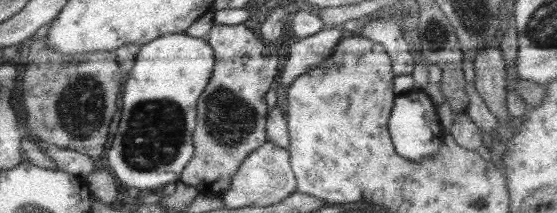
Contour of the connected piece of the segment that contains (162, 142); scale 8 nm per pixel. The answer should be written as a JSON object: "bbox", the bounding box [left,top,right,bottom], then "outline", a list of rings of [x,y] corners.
{"bbox":[107,32,214,193],"outline":[[[184,32],[159,36],[140,46],[135,65],[123,89],[123,109],[117,133],[107,151],[109,169],[125,187],[135,187],[143,193],[161,190],[167,183],[177,183],[183,168],[195,153],[193,137],[197,119],[197,99],[209,84],[214,68],[214,51],[205,39],[191,37]]]}

